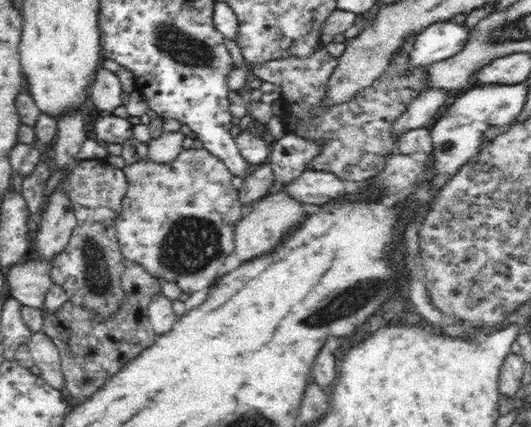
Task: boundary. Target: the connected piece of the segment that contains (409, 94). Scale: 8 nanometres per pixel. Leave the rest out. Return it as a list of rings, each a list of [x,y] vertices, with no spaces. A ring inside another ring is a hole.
[[[412,35],[402,49],[391,59],[389,69],[384,71],[370,87],[359,91],[352,99],[348,99],[346,103],[338,103],[336,105],[323,105],[323,99],[327,90],[327,81],[331,77],[333,71],[338,67],[338,57],[331,56],[325,47],[312,51],[312,55],[308,57],[289,57],[289,59],[276,59],[264,64],[256,66],[248,66],[246,69],[251,71],[251,78],[259,78],[262,81],[270,81],[277,87],[281,87],[281,99],[283,122],[285,123],[285,131],[294,133],[300,138],[306,140],[314,140],[322,144],[322,151],[308,163],[308,168],[314,171],[330,172],[344,181],[363,182],[368,178],[374,177],[379,171],[382,171],[386,158],[392,153],[396,153],[398,147],[397,139],[391,132],[392,124],[399,119],[408,107],[409,103],[420,93],[427,89],[427,67],[410,66],[409,51],[412,49],[413,41],[416,35]]]

